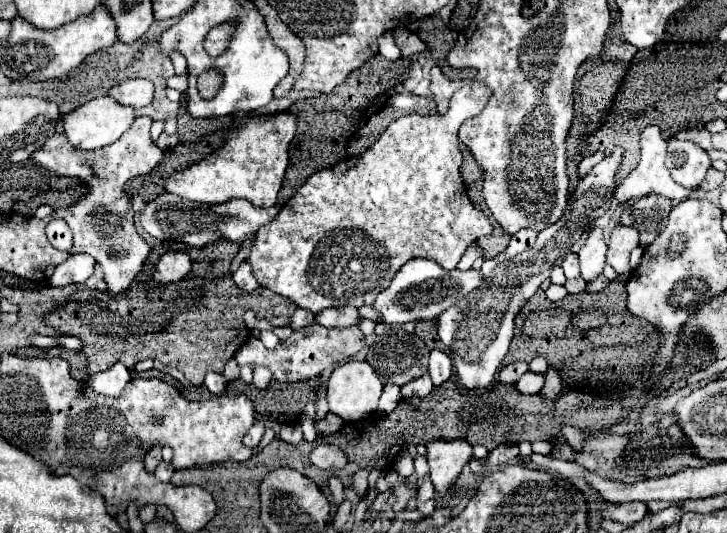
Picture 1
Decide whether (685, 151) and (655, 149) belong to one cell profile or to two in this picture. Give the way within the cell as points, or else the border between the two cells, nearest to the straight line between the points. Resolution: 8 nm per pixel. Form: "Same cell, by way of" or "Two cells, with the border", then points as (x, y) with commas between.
Two cells, with the border (668, 139), (665, 164), (671, 176), (675, 179), (675, 182), (678, 182), (686, 189), (698, 188)

